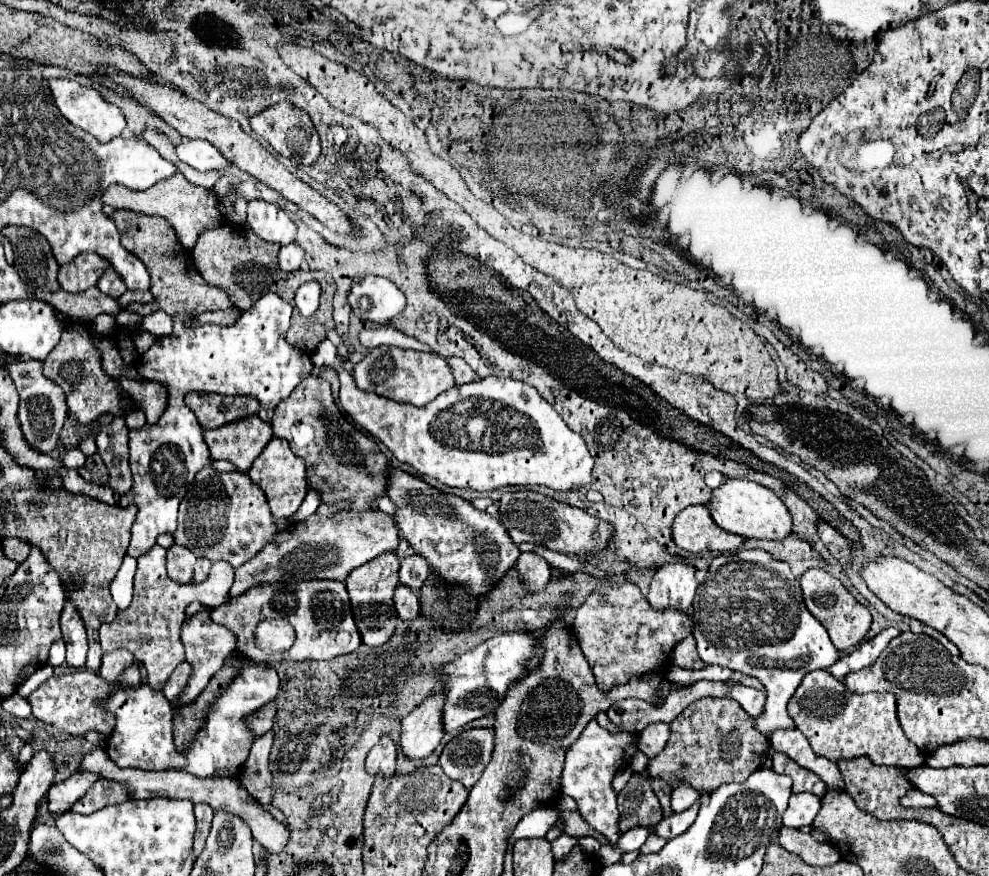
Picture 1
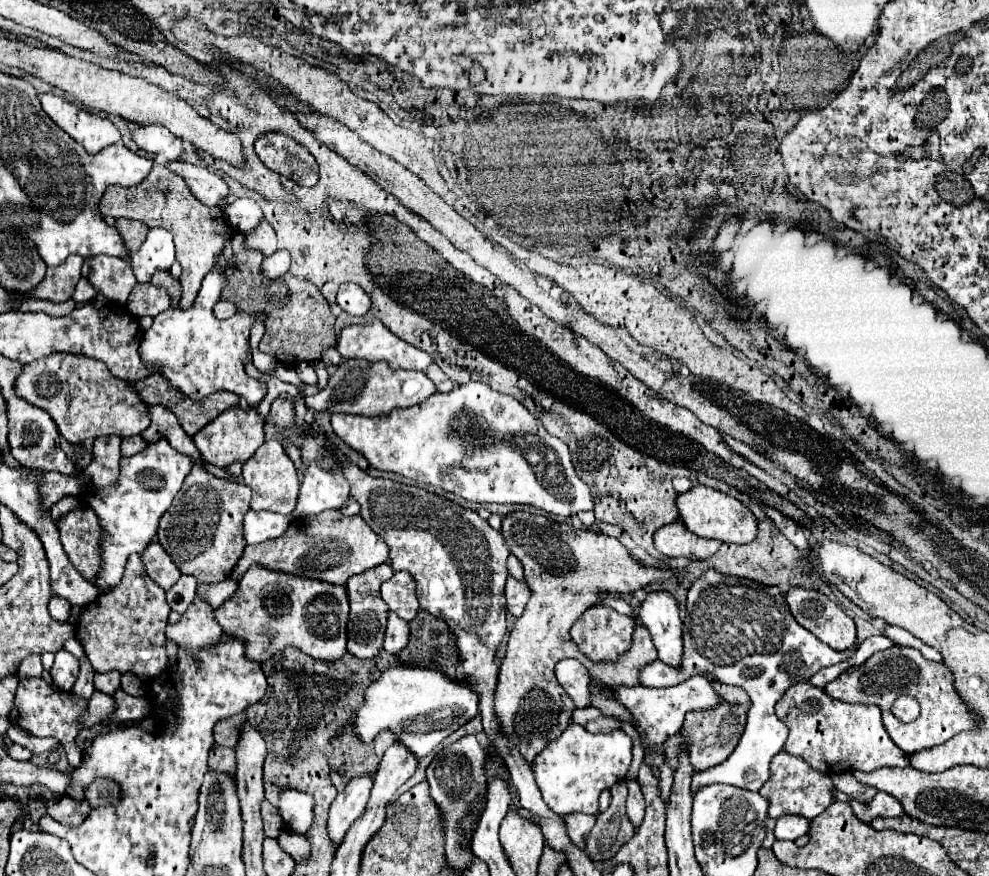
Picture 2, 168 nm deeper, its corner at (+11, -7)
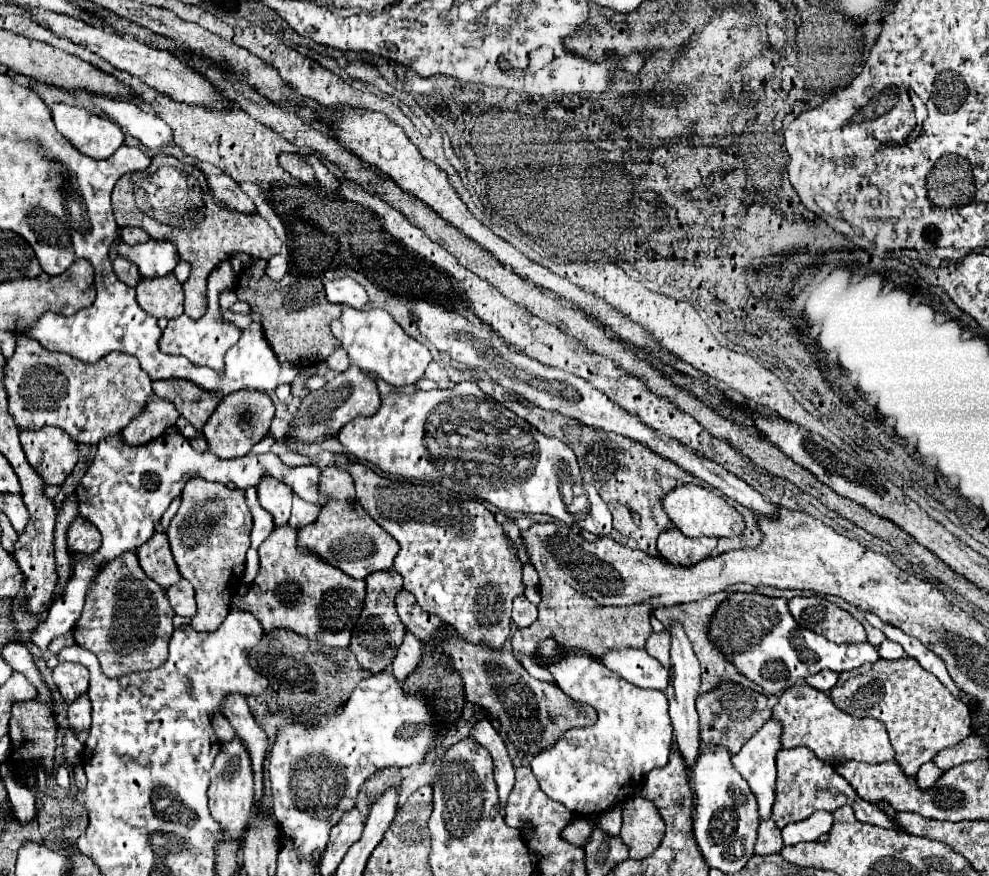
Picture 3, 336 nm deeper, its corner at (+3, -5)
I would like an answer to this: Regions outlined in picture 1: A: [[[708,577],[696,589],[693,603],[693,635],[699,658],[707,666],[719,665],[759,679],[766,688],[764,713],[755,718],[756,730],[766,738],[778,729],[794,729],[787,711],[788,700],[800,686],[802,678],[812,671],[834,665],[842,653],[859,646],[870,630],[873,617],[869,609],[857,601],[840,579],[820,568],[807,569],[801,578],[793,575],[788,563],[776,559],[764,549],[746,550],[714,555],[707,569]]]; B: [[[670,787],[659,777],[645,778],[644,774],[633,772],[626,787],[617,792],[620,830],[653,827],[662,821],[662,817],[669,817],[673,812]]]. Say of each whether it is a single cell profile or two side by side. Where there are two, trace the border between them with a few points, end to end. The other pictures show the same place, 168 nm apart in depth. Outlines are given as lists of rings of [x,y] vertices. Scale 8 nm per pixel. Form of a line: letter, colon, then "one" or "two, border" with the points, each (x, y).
A: two, border (798, 579), (802, 599), (807, 610), (823, 626), (833, 645), (842, 652)
B: two, border (651, 778), (649, 781), (662, 809), (661, 813), (663, 816)

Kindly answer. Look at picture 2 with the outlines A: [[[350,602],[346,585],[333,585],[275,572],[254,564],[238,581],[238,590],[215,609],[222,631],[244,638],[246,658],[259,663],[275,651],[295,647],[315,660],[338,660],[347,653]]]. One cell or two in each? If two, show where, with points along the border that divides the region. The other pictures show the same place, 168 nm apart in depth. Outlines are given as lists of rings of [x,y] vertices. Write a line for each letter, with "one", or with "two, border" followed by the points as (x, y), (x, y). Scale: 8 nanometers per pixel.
A: one

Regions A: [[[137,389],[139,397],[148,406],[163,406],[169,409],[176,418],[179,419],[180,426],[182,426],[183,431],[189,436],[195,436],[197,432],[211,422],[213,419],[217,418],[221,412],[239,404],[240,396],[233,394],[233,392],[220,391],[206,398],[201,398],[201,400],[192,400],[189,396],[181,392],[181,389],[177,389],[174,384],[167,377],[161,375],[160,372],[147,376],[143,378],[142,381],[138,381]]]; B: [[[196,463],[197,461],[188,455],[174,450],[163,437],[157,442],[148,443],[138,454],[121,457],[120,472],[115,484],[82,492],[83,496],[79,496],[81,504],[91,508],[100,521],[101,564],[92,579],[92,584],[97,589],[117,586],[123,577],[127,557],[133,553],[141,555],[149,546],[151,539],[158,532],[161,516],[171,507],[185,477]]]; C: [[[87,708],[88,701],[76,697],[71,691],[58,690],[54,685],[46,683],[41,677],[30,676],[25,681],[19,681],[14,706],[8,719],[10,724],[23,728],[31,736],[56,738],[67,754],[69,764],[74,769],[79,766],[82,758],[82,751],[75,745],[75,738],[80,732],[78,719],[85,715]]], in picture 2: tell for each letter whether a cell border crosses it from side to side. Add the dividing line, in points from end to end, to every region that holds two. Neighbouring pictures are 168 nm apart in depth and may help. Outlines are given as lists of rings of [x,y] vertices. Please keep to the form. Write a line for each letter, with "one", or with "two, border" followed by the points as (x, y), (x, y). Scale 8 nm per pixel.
A: one
B: one
C: one

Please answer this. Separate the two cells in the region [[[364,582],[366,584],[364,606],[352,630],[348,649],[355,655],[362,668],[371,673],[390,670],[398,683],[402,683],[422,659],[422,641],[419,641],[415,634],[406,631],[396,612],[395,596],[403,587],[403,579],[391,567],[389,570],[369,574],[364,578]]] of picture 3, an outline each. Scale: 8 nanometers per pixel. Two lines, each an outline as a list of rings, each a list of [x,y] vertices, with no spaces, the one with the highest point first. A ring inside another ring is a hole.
[[[391,567],[389,570],[381,570],[369,574],[364,578],[366,584],[366,596],[360,616],[352,630],[352,638],[348,649],[355,655],[362,668],[371,673],[388,671],[397,655],[397,647],[406,631],[405,625],[399,619],[396,612],[395,596],[403,587],[403,579],[398,572]]]
[[[405,631],[403,641],[397,647],[397,655],[394,656],[390,666],[390,672],[396,677],[398,683],[402,683],[409,673],[419,665],[422,659],[422,641],[412,634]]]

